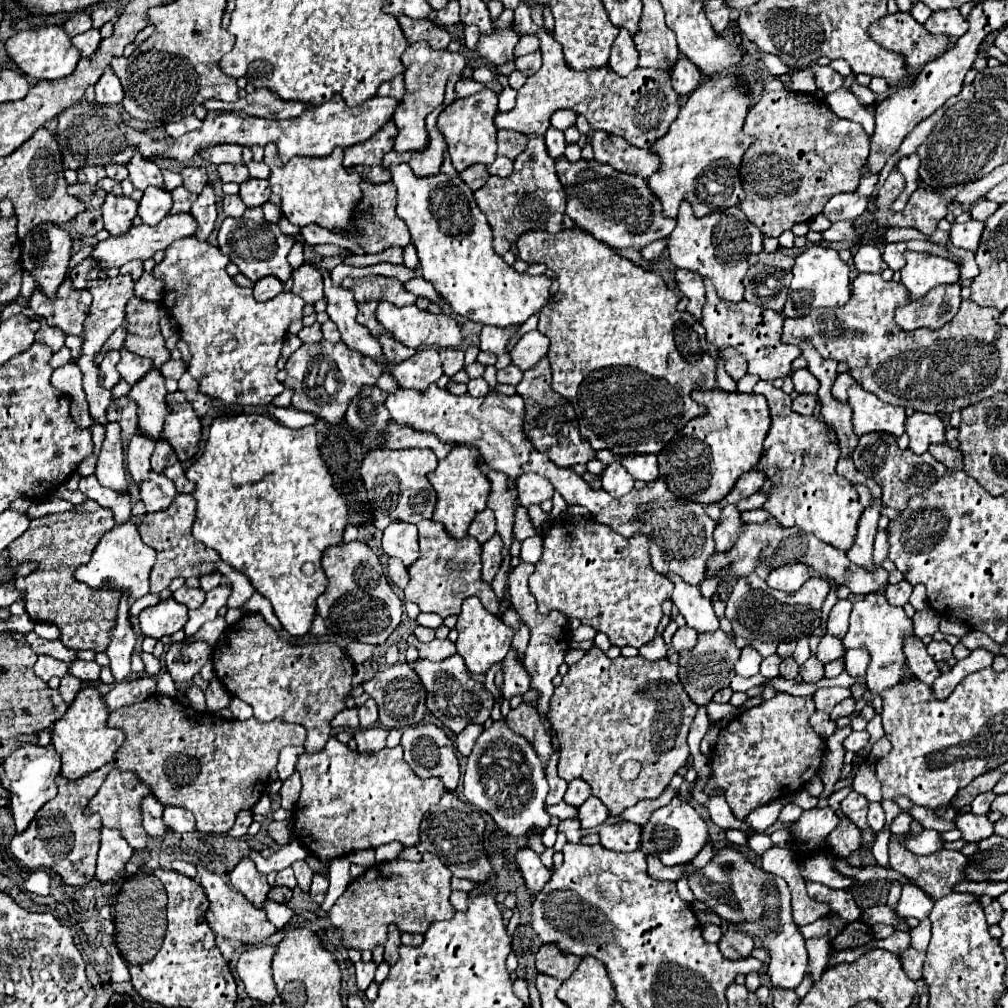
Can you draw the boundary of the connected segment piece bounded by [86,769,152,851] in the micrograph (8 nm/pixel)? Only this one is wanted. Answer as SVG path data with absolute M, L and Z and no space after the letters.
M112 769L110 775L106 777L106 781L102 783L102 787L98 789L98 793L92 797L92 801L86 807L88 815L100 815L102 817L102 825L108 829L118 829L120 835L128 841L128 845L134 851L146 851L148 847L148 833L142 827L142 813L140 813L140 805L142 799L148 797L152 793L152 789L140 781L138 775L130 773L130 771L118 771Z

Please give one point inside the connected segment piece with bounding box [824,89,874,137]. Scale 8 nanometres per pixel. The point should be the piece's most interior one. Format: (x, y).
(845, 104)

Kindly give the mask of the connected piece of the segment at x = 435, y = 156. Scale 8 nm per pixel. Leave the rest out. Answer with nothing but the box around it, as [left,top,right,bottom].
[382,117,446,177]

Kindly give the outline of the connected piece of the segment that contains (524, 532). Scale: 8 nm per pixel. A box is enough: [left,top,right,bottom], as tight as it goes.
[513,505,536,543]

